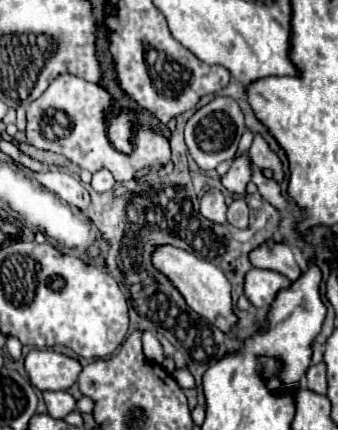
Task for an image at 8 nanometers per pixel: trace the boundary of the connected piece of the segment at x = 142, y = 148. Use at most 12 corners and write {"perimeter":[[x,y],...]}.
{"perimeter":[[57,76],[27,108],[27,142],[129,182],[171,162],[147,126],[131,156],[107,138],[115,100]]}

